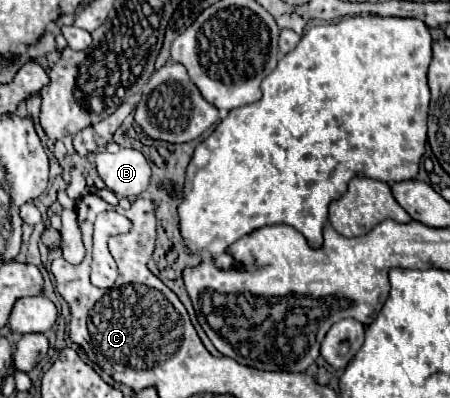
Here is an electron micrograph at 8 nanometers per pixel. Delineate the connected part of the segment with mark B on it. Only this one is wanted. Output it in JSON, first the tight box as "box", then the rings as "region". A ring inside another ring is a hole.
{"box":[97,149,151,197],"region":[[[119,149],[117,153],[97,153],[97,173],[107,189],[121,197],[141,195],[151,179],[151,167],[137,149]]]}

